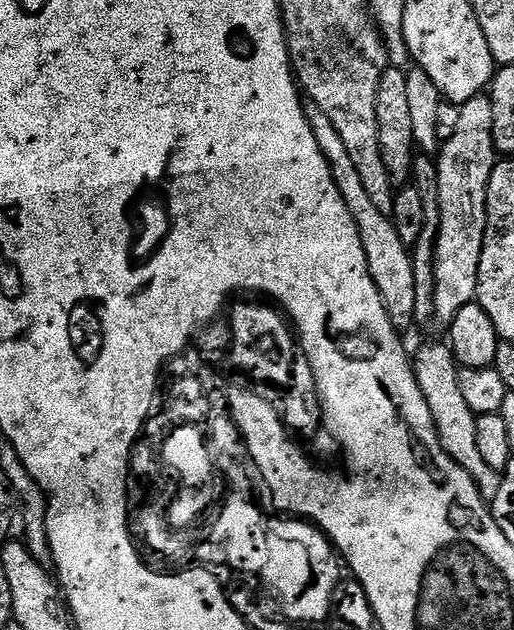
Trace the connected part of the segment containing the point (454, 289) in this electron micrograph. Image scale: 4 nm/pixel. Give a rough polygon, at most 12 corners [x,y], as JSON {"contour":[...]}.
{"contour":[[489,94],[436,156],[434,314],[478,294],[496,152]]}

